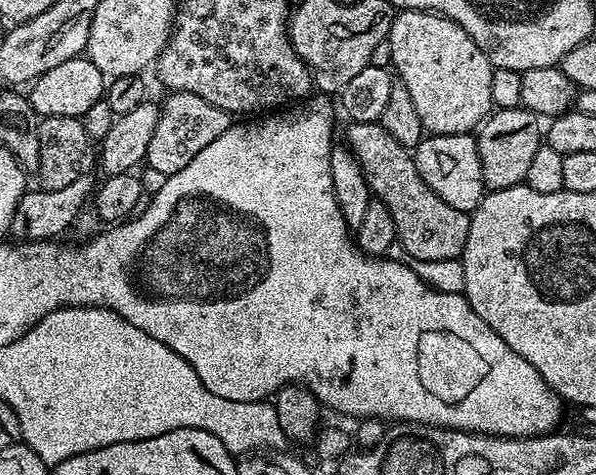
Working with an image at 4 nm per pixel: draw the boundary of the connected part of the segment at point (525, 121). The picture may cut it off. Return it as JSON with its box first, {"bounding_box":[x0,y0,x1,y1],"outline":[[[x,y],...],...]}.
{"bounding_box":[476,108,542,190],"outline":[[[523,108],[496,110],[480,123],[476,143],[482,160],[484,184],[488,190],[501,190],[521,185],[526,171],[534,161],[534,152],[538,152],[542,144],[541,119]]]}

